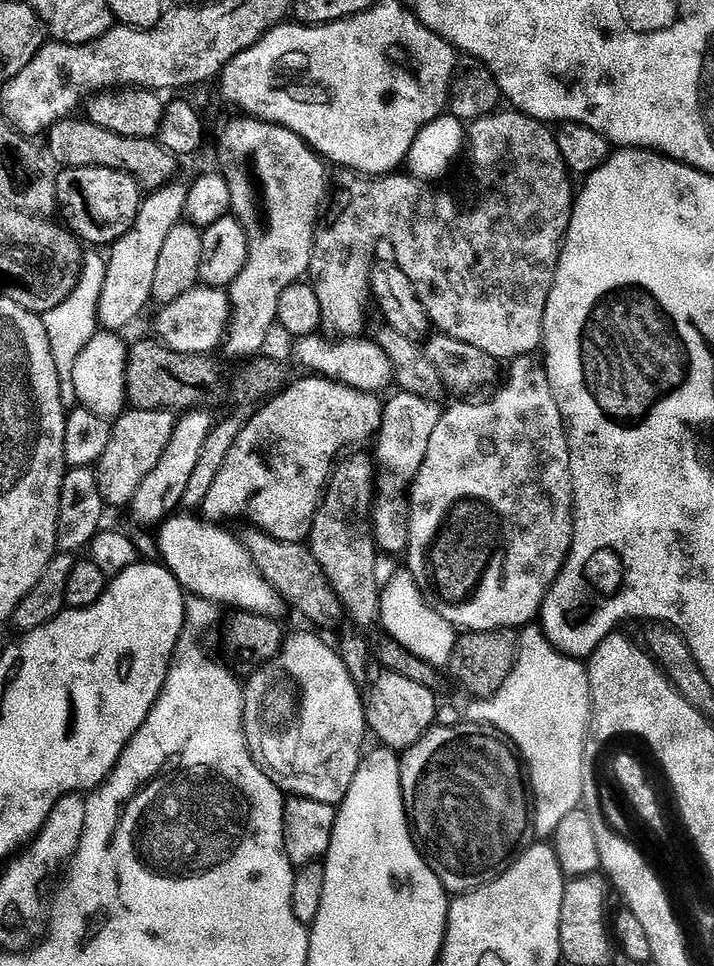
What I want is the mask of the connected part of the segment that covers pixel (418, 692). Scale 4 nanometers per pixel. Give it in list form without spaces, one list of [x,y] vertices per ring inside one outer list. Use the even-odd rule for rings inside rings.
[[[385,671],[366,702],[366,724],[383,747],[397,753],[412,748],[438,720],[438,699],[429,685],[414,682],[397,672]]]

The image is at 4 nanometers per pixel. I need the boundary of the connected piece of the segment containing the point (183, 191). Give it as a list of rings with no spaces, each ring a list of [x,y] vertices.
[[[169,182],[162,188],[149,191],[147,195],[141,199],[140,209],[138,210],[138,218],[134,222],[134,226],[122,239],[111,245],[110,252],[112,257],[107,257],[106,263],[106,282],[102,286],[102,292],[98,298],[98,308],[96,318],[99,327],[103,331],[113,334],[123,333],[123,328],[128,328],[140,315],[144,312],[148,300],[153,299],[152,291],[154,290],[154,270],[158,267],[158,257],[162,255],[162,246],[166,243],[166,237],[170,234],[170,230],[174,230],[174,226],[181,223],[185,219],[186,198],[188,197],[188,189],[184,184],[176,184],[177,182]]]

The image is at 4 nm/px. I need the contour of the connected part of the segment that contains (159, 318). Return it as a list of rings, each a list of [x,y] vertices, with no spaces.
[[[197,286],[173,300],[167,301],[163,307],[164,309],[156,316],[156,332],[154,332],[155,339],[159,340],[161,344],[178,354],[190,354],[191,356],[212,354],[215,348],[217,351],[221,347],[222,339],[226,334],[226,325],[230,319],[230,304],[226,299],[225,289]]]

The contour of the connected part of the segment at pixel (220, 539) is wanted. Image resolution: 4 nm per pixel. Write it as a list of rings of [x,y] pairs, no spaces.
[[[196,514],[169,515],[159,525],[160,556],[165,568],[173,572],[185,593],[201,600],[211,600],[219,605],[233,604],[257,616],[279,617],[281,597],[266,582],[266,578],[254,566],[248,551],[235,535],[215,528],[215,523]]]

